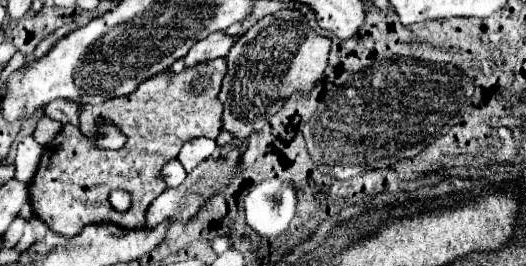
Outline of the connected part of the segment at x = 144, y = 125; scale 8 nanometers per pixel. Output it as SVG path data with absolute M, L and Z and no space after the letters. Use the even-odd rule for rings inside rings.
M225 58L217 60L207 60L203 64L195 64L191 68L185 68L183 72L175 74L171 70L159 72L159 76L151 76L151 80L145 80L139 84L131 96L119 96L111 98L99 106L83 106L83 114L89 108L95 108L97 116L109 118L115 122L121 132L127 136L127 142L119 150L101 150L89 142L89 138L75 128L73 124L65 124L63 130L53 138L49 146L45 146L45 154L41 158L39 170L35 178L29 184L31 192L31 206L33 212L57 234L63 234L67 238L79 234L79 230L87 222L99 222L99 220L111 220L115 224L121 224L123 228L139 228L143 226L143 220L147 216L147 208L151 206L151 200L155 200L167 186L161 180L161 166L169 162L171 158L177 158L181 146L191 140L191 138L217 138L221 130L221 114L223 114L223 104L219 100L219 88L223 82L223 76L227 72L227 62ZM113 190L125 190L131 194L131 208L125 212L119 212L111 206L109 194Z

